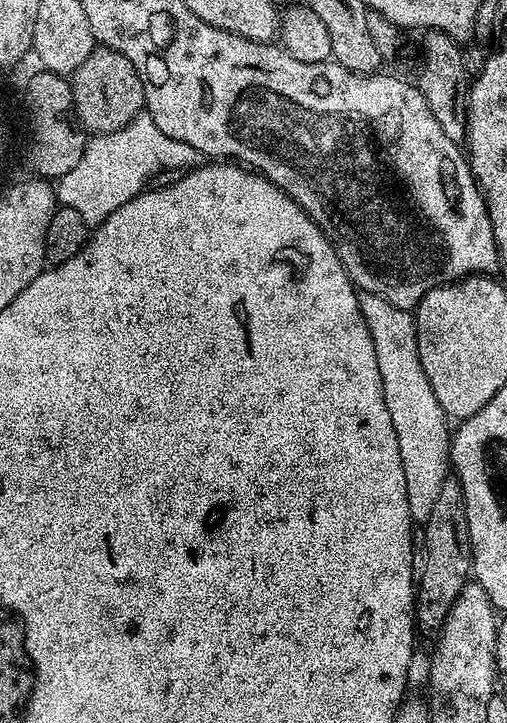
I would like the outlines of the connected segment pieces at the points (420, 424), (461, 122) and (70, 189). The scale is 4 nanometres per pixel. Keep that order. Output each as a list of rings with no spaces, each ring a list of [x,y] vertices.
[[[360,292],[359,298],[362,318],[366,318],[366,330],[370,330],[374,355],[378,357],[386,410],[390,410],[394,434],[398,434],[410,514],[417,525],[423,526],[434,510],[434,502],[438,502],[442,482],[450,476],[450,420],[442,406],[438,406],[438,398],[434,398],[434,390],[430,390],[430,378],[426,378],[426,370],[422,370],[415,315],[407,308],[386,302],[386,298],[378,298],[378,294]]]
[[[425,31],[424,65],[420,68],[418,87],[430,114],[434,114],[438,126],[455,144],[463,145],[468,135],[468,90],[470,73],[464,65],[464,48],[454,39],[442,32]]]
[[[146,114],[132,119],[129,124],[113,132],[93,135],[84,145],[82,158],[70,174],[55,181],[54,191],[57,201],[70,210],[78,210],[89,226],[98,226],[114,210],[126,206],[139,192],[145,191],[151,176],[164,172],[167,168],[191,170],[201,163],[202,157],[194,146],[178,142],[178,138],[162,134],[158,126]]]

